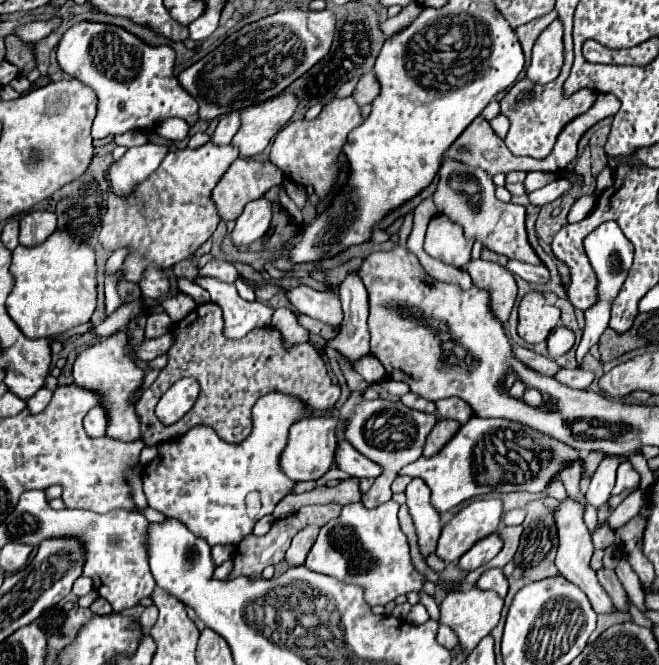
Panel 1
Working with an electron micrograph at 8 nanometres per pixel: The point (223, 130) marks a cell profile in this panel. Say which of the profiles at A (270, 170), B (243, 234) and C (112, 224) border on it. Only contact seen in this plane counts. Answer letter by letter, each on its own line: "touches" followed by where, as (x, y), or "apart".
A: apart
B: apart
C: touches (219, 144)

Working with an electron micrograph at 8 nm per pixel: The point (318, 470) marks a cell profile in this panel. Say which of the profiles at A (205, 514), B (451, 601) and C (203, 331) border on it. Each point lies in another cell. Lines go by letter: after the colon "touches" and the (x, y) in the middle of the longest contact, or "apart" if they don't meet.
A: touches (286, 446)
B: apart
C: touches (324, 413)

